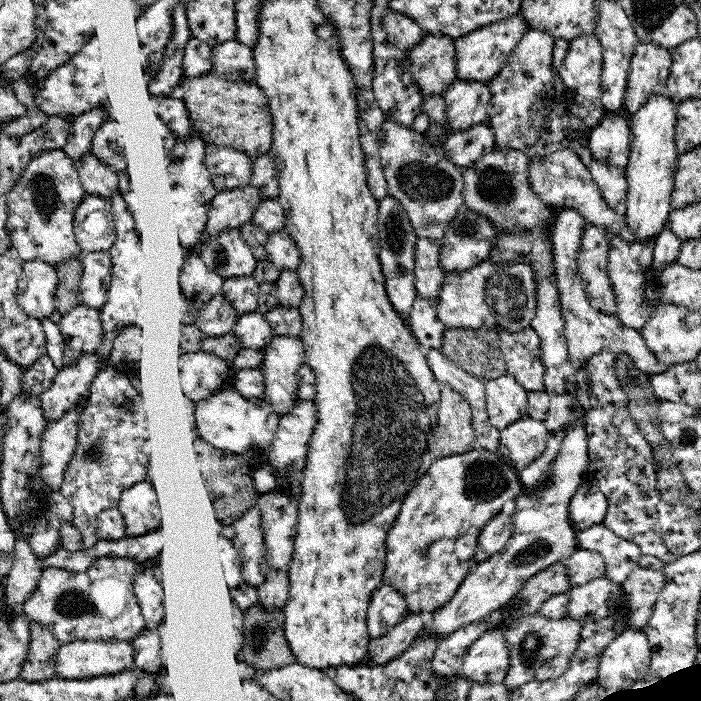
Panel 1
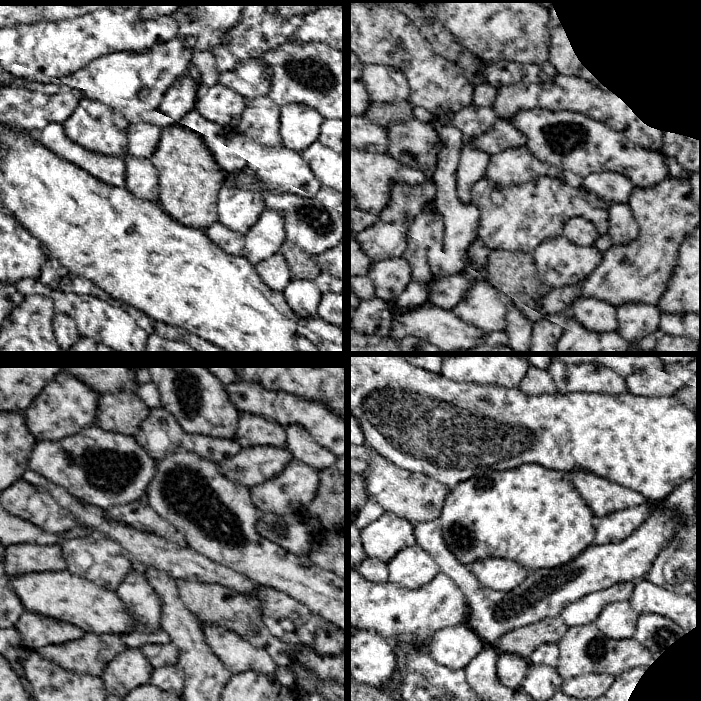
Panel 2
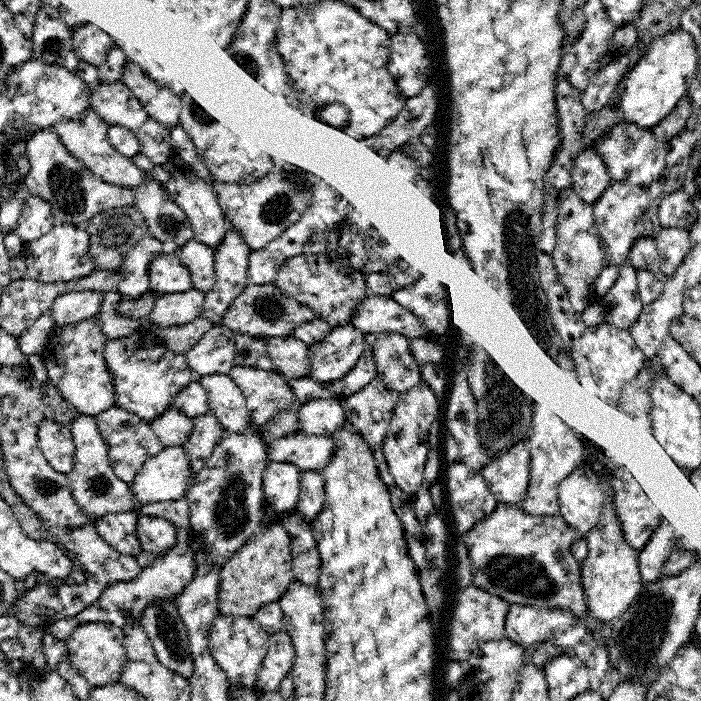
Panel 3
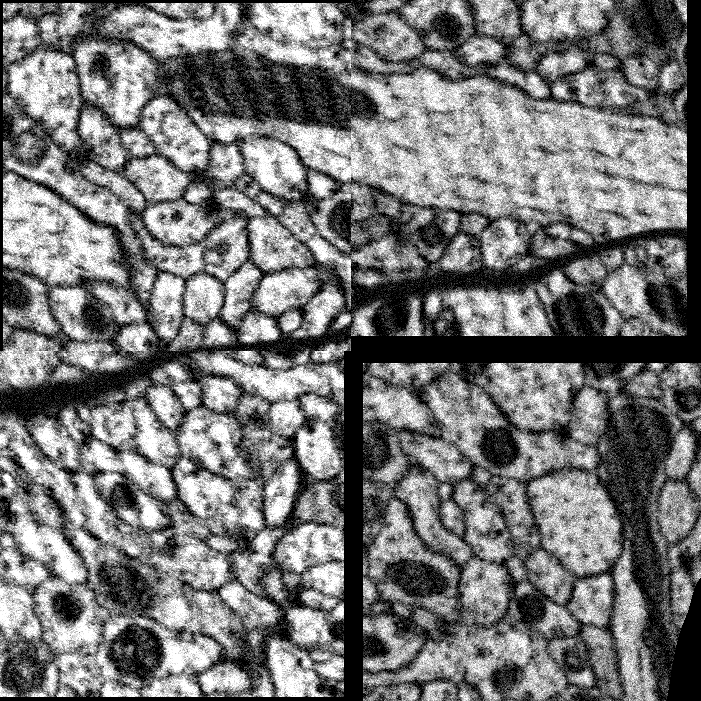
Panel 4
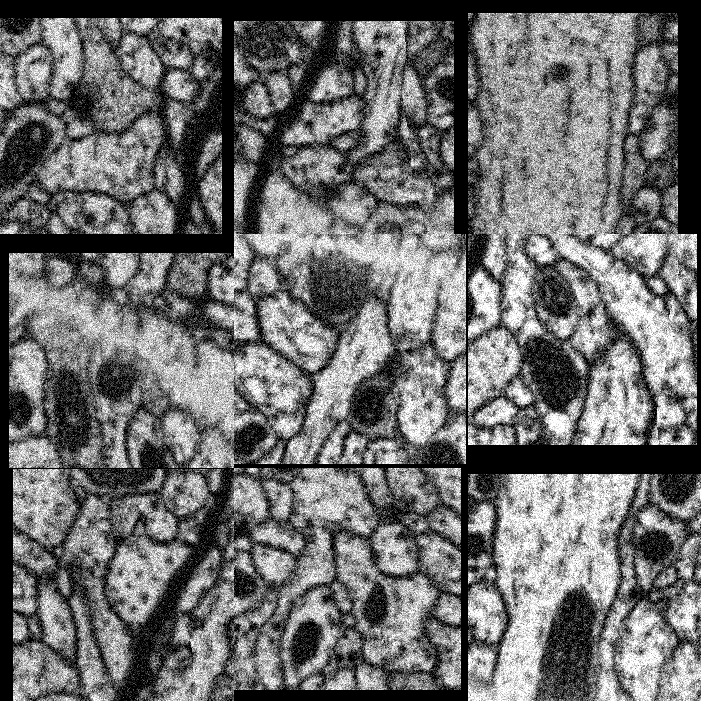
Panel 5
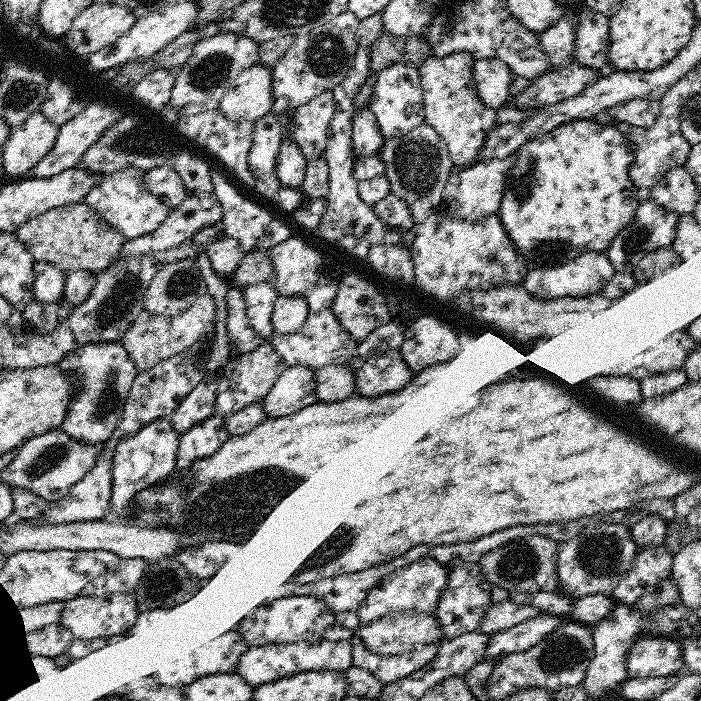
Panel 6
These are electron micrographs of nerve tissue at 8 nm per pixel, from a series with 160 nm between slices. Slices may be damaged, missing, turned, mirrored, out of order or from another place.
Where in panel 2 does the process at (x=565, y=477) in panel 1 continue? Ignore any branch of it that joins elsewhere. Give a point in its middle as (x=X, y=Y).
(x=543, y=593)

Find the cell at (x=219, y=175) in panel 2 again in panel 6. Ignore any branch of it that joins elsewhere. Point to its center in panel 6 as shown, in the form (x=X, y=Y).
(x=73, y=237)

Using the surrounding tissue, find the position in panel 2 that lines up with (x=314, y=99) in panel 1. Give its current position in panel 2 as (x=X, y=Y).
(x=144, y=271)

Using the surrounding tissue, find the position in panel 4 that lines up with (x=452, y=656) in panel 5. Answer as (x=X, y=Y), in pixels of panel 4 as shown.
(x=403, y=502)

